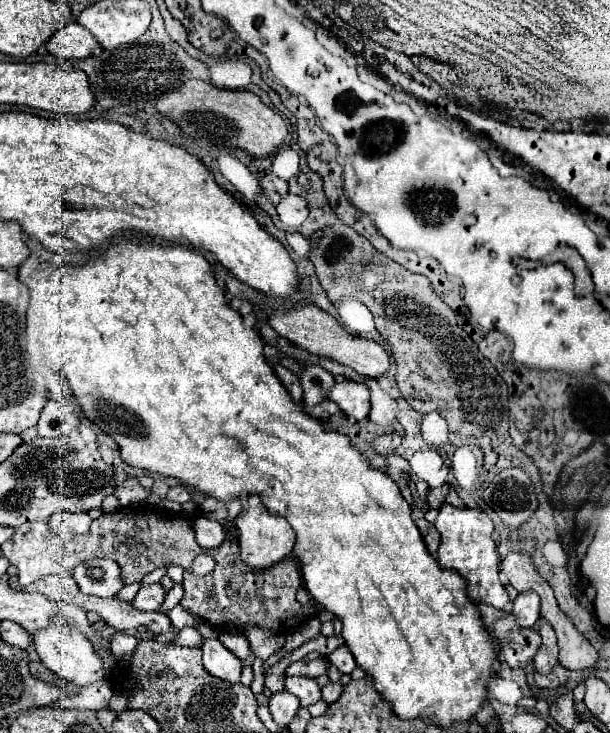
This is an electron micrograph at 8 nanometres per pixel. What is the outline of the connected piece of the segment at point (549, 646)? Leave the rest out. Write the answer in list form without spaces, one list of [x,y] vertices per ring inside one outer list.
[[[543,618],[537,620],[533,630],[539,632],[541,638],[543,638],[543,644],[541,644],[541,648],[539,648],[539,652],[535,654],[535,660],[533,660],[535,670],[539,674],[549,674],[551,668],[557,664],[557,636],[555,636],[553,628],[547,624],[547,620],[543,620]]]

